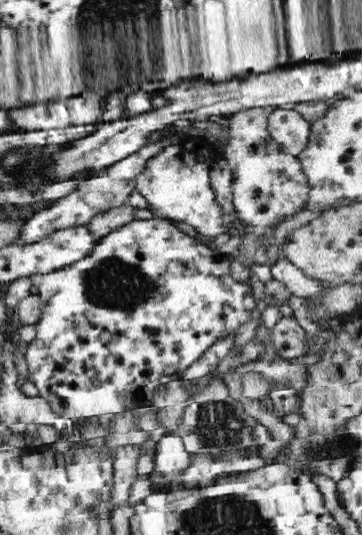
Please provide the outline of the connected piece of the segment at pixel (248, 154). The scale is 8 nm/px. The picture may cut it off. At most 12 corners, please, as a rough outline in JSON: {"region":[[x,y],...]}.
{"region":[[263,108],[229,117],[223,154],[242,223],[302,210],[300,160],[282,153]]}

